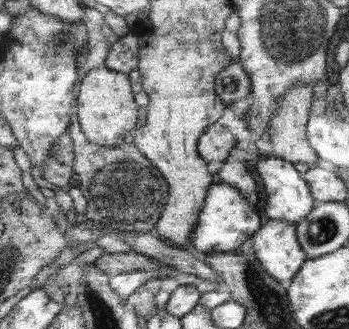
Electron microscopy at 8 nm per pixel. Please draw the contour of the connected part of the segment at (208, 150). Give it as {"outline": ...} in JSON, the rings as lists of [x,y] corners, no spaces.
{"outline":[[[221,124],[209,126],[206,134],[199,139],[198,151],[209,164],[223,163],[231,156],[231,150],[235,148],[237,140],[235,136]]]}

